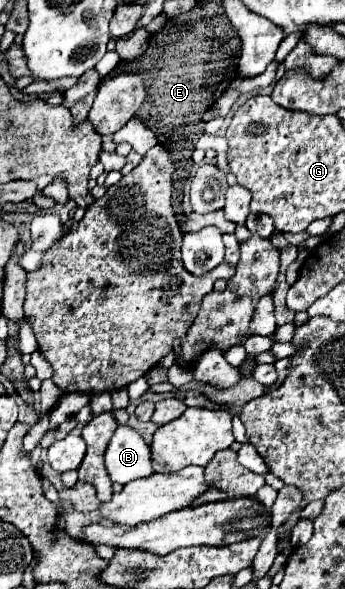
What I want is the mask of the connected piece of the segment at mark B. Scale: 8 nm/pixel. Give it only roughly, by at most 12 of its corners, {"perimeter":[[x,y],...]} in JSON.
{"perimeter":[[119,425],[105,451],[113,483],[151,477],[151,447]]}

